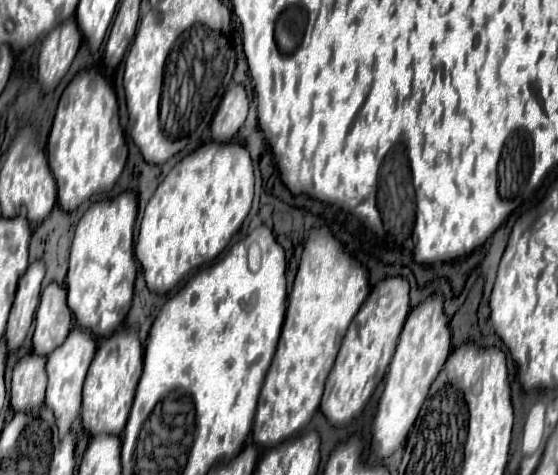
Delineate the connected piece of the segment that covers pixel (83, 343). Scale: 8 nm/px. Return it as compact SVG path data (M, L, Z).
M70 330L70 338L66 338L66 342L54 350L54 354L50 354L48 364L46 364L46 372L48 372L48 390L46 390L46 406L54 412L54 420L56 426L60 430L60 438L64 438L70 428L72 422L80 416L82 410L82 384L86 378L86 372L90 368L90 362L96 354L96 340L90 338L90 334L86 334L86 330Z

